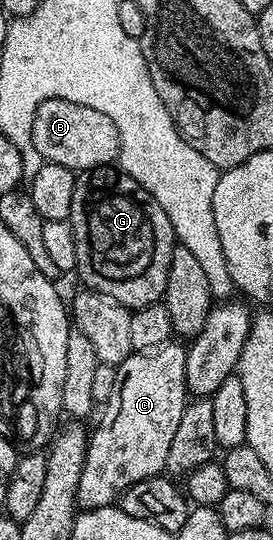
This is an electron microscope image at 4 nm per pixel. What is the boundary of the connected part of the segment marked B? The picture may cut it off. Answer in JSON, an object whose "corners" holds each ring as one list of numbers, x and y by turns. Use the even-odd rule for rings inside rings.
{"corners":[[49,98,41,102,34,114,32,141,41,161,73,170,100,170,117,159,122,151,118,126,102,110,90,110,78,102]]}

